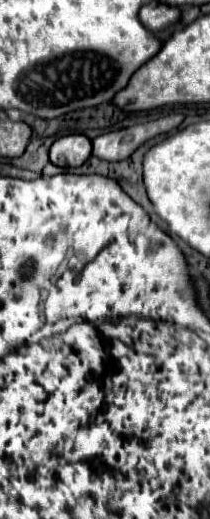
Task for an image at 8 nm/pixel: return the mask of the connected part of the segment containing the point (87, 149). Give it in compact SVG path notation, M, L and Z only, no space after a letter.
M84 134L58 138L50 148L50 162L62 168L78 168L92 154L92 142Z

